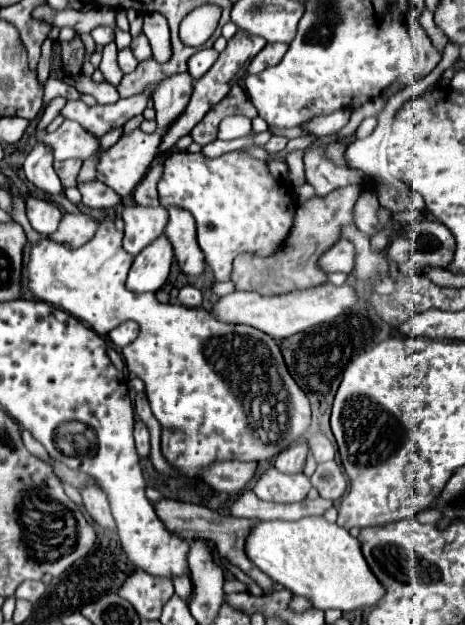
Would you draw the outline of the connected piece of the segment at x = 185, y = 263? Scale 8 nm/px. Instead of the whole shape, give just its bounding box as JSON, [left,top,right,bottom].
[165,206,205,276]

